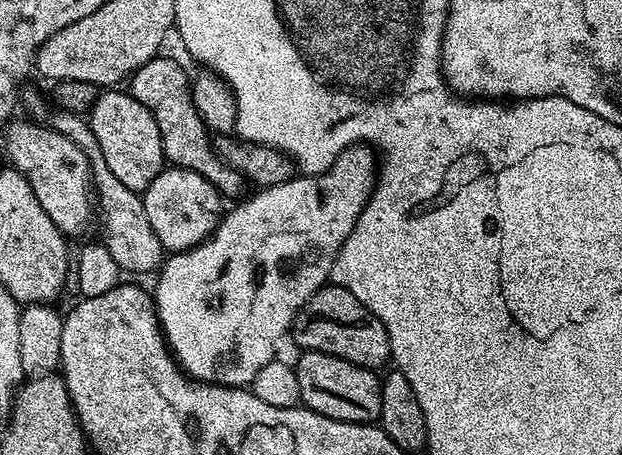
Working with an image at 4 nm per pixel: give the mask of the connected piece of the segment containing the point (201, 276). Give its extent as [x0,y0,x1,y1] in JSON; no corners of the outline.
[154,145,378,388]

